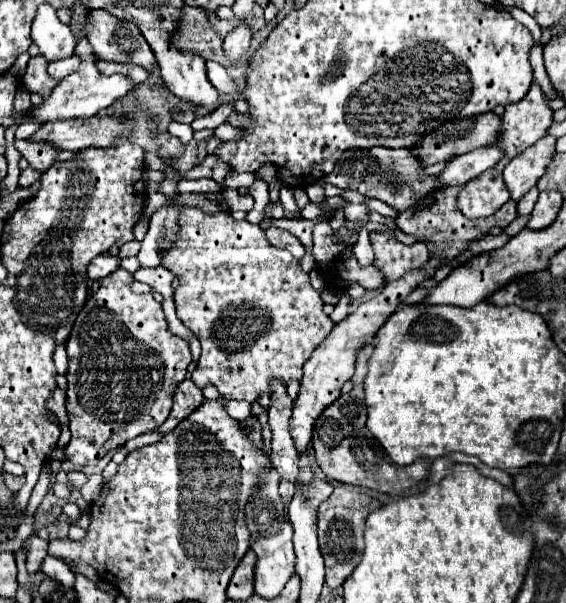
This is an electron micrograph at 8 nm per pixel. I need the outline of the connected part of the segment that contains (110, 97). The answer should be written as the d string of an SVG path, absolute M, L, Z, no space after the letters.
M71 25L71 31L77 33L77 37L79 37L79 43L77 43L77 49L75 49L75 53L81 59L79 69L75 73L67 75L57 85L57 89L53 89L53 93L47 99L43 99L41 105L33 105L27 111L23 111L21 117L19 117L19 123L25 123L25 121L49 123L49 121L57 121L57 119L77 119L77 117L87 119L87 117L97 115L101 109L113 105L115 101L123 99L127 93L133 91L135 85L127 77L123 77L123 75L111 75L111 77L101 75L95 67L93 55L87 55L87 37L83 37L83 33L75 25Z

